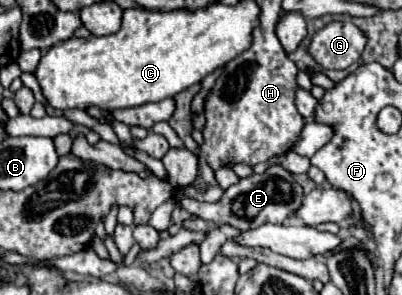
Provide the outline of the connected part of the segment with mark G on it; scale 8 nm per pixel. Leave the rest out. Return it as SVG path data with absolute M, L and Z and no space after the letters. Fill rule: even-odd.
M333 22L319 30L309 46L311 56L325 70L343 70L359 60L365 34L351 22Z

